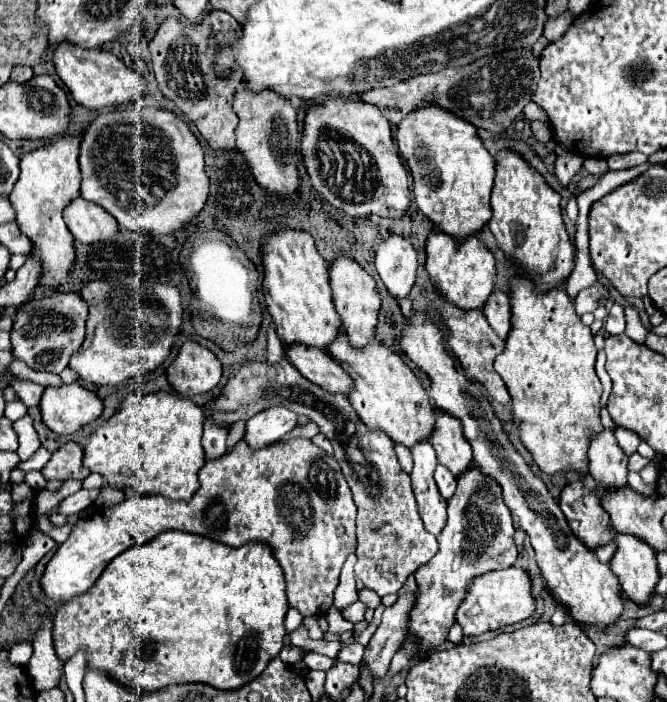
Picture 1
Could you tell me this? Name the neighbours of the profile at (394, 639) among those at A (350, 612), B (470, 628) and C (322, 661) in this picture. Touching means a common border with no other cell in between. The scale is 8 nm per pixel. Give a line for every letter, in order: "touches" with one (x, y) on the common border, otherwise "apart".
A: apart
B: apart
C: apart

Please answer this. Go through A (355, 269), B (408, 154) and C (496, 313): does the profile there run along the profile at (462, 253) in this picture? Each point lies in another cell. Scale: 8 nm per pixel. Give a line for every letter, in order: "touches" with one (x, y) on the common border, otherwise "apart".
A: apart
B: touches (452, 235)
C: touches (486, 298)

